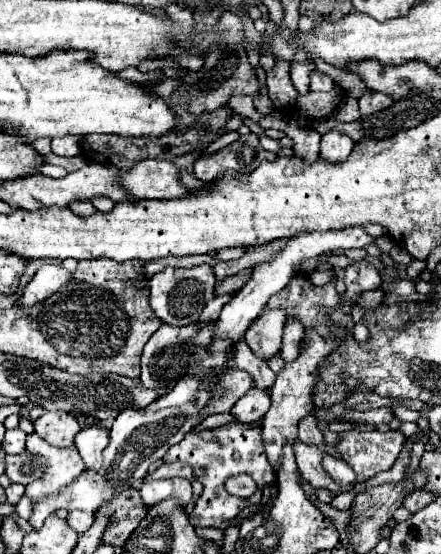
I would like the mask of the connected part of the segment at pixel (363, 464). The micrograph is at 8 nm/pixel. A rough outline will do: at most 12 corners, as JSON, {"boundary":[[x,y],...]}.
{"boundary":[[399,430],[342,432],[338,450],[358,482],[390,470]]}

